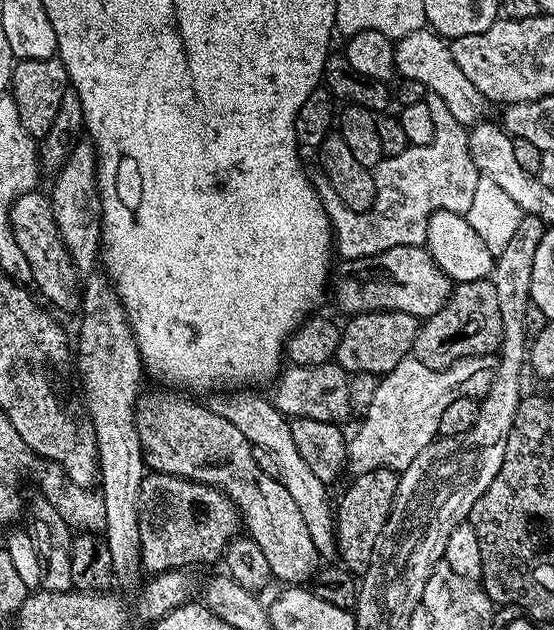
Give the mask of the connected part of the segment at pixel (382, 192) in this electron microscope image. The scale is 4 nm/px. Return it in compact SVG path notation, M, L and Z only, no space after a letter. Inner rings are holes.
M434 94L427 96L426 102L430 109L430 117L434 117L434 137L430 145L409 145L405 151L384 158L374 168L376 177L376 200L368 211L352 211L342 205L338 193L334 193L331 185L324 181L319 184L320 200L332 222L334 251L341 260L365 259L371 255L382 253L386 249L394 249L394 245L421 246L428 237L428 219L435 211L459 211L466 213L474 202L474 189L478 189L478 181L482 178L475 167L474 158L470 153L468 140L469 128L450 113L449 106L442 97Z

